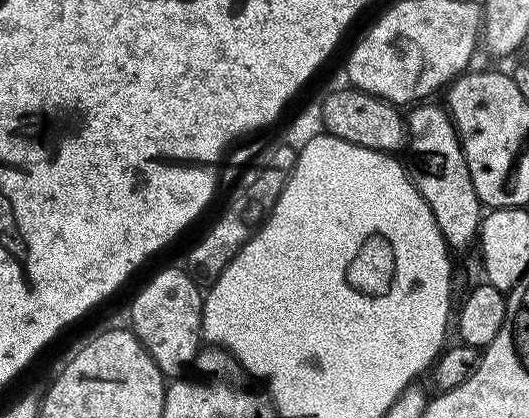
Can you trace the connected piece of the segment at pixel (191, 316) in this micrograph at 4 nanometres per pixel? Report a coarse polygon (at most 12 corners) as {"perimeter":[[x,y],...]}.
{"perimeter":[[162,269],[129,328],[166,375],[197,358],[203,290]]}

